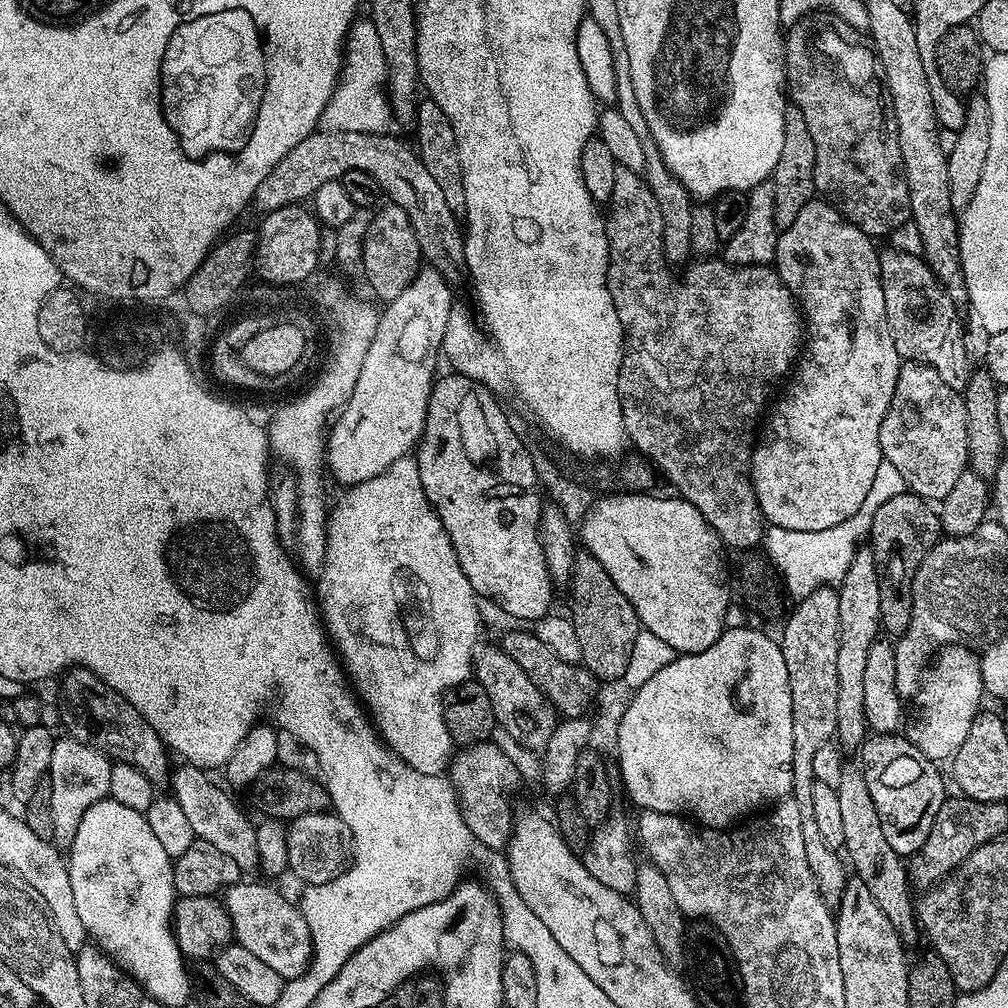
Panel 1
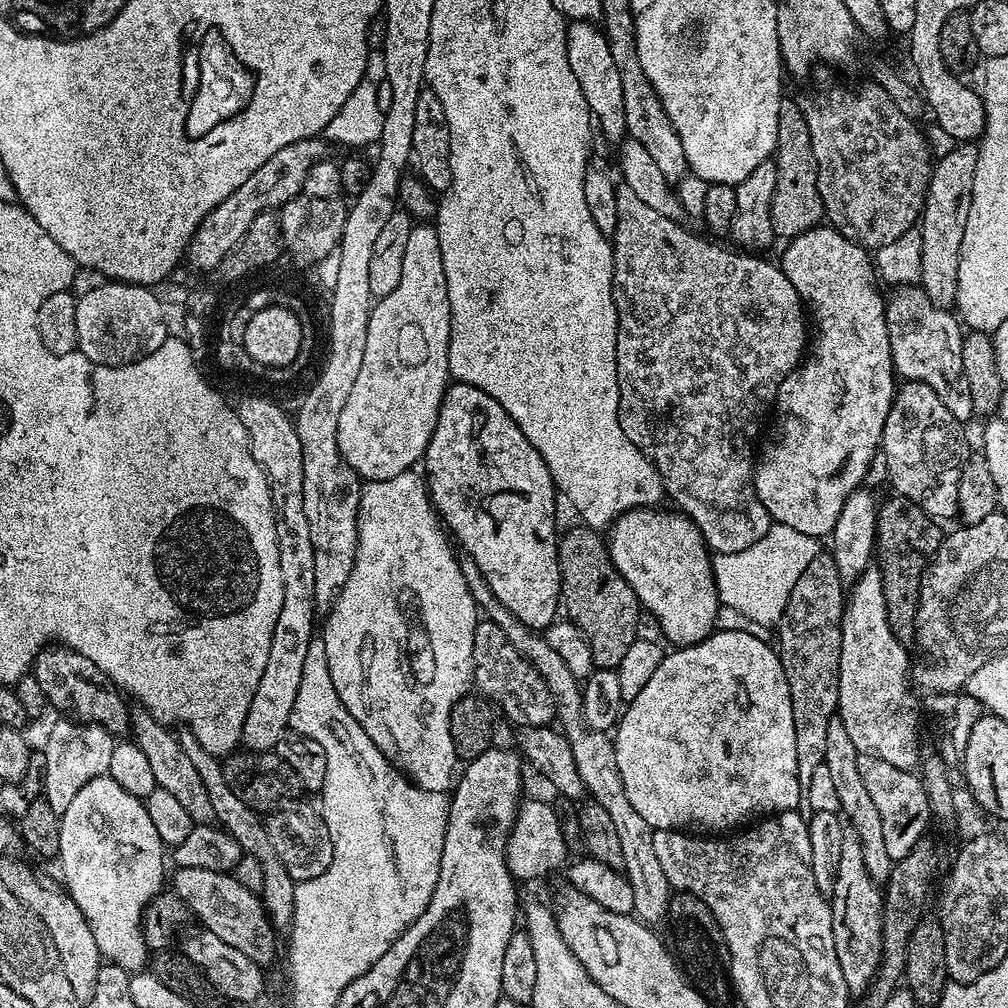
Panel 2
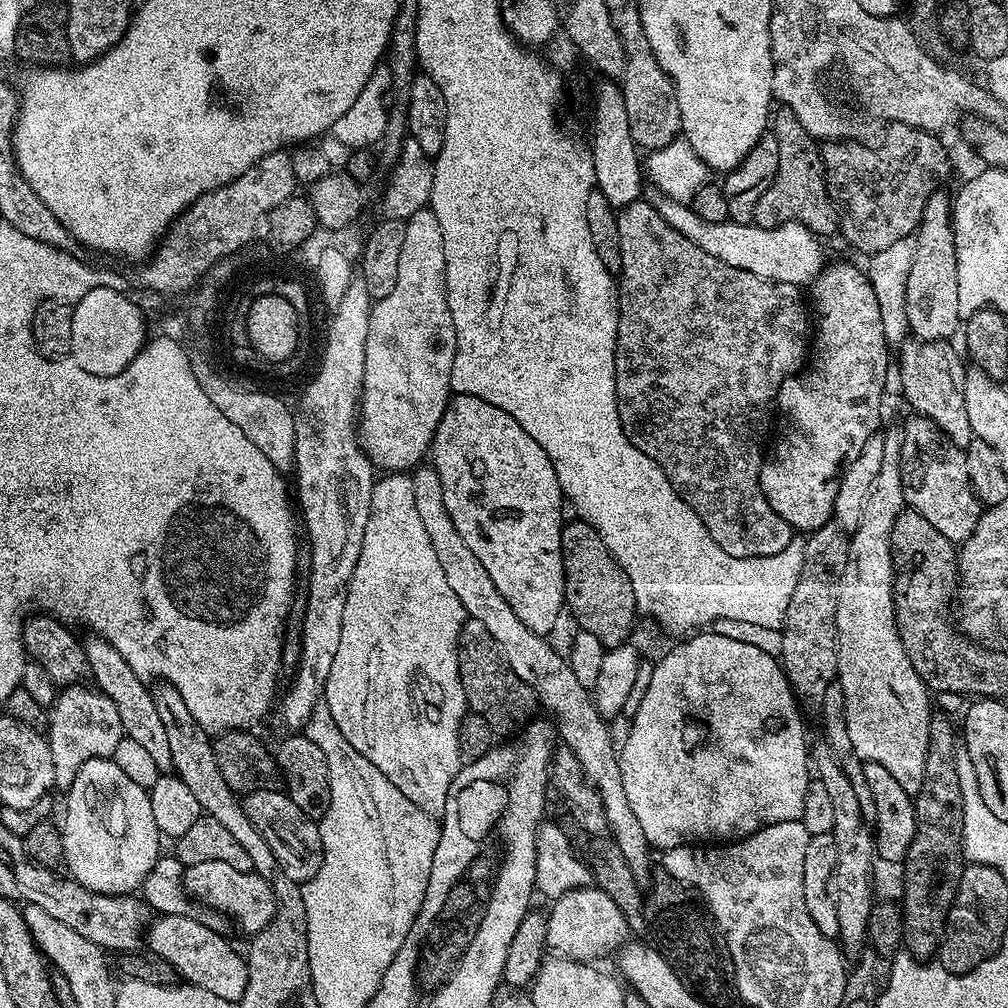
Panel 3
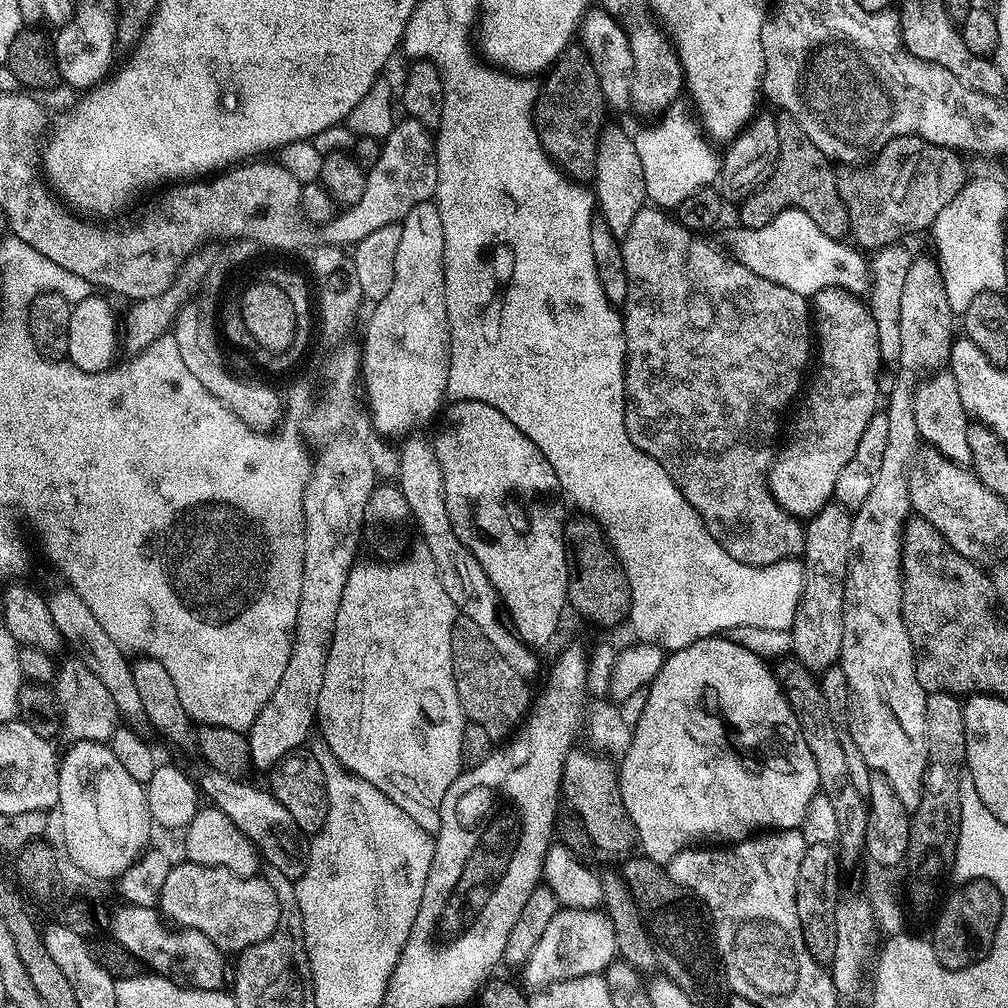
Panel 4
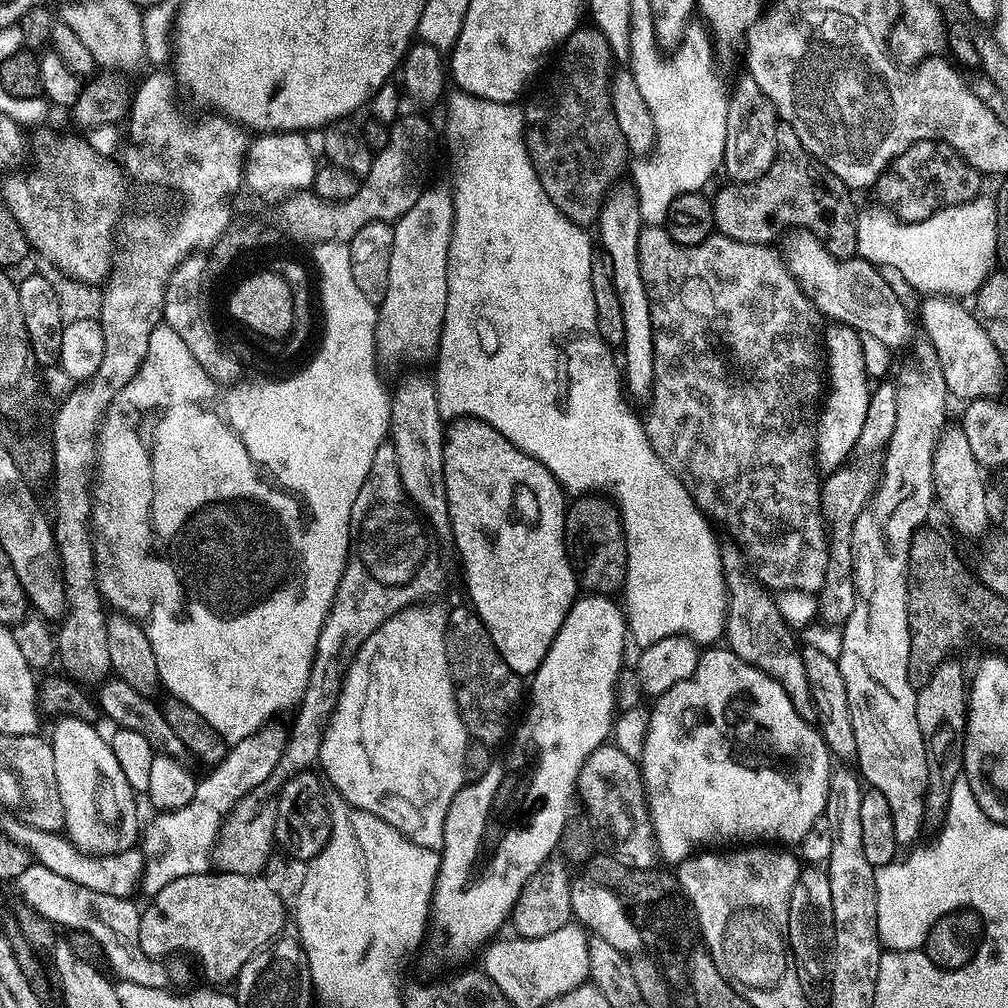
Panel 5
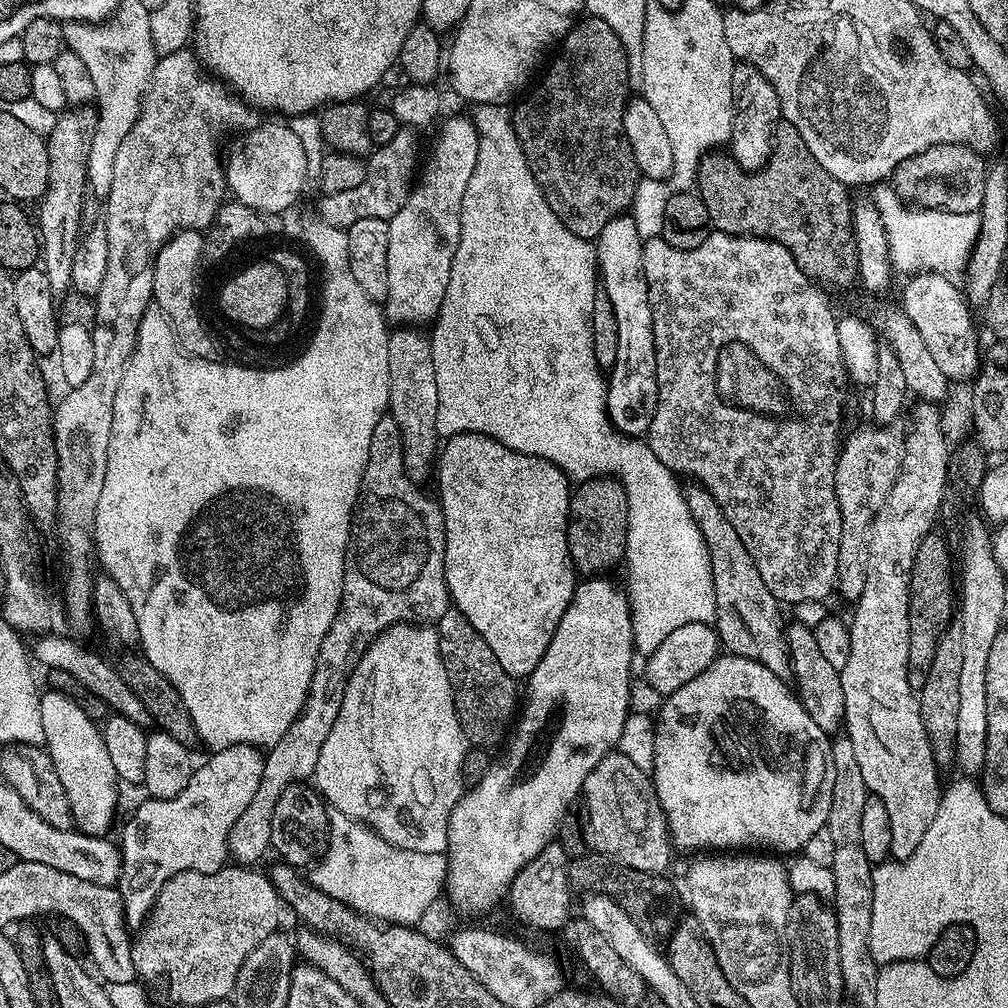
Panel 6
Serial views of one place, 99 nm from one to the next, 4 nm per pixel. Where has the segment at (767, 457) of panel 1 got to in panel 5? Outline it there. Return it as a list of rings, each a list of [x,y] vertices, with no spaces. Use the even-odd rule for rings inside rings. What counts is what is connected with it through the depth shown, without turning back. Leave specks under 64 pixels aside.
[[[845,326],[833,328],[836,329],[829,336],[827,333],[826,336],[826,395],[823,397],[822,407],[819,409],[818,419],[814,424],[814,460],[818,468],[818,463],[820,463],[821,469],[819,468],[819,471],[824,474],[845,467],[849,463],[848,455],[853,455],[856,452],[858,434],[862,431],[866,419],[866,406],[870,406],[873,389],[868,371],[864,365],[866,348],[865,345],[860,345],[860,340],[862,341],[861,333]]]

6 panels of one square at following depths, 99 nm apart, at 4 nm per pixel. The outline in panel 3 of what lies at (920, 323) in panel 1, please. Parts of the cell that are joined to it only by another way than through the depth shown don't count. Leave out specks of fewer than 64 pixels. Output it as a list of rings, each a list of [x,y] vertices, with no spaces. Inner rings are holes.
[[[915,338],[905,339],[899,345],[900,388],[908,399],[911,411],[938,425],[945,438],[960,448],[967,448],[974,439],[970,430],[970,418],[966,418],[966,398],[964,397],[965,361],[961,353],[951,348],[951,343],[943,340],[922,341]]]

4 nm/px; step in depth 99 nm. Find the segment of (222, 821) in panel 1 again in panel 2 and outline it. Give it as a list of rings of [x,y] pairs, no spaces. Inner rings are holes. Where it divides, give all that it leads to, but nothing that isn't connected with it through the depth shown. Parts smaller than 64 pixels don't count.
[[[139,706],[129,711],[129,729],[131,735],[135,735],[133,736],[135,743],[149,759],[157,787],[169,790],[170,794],[186,808],[193,823],[209,823],[213,817],[213,807],[210,806],[206,786],[203,785],[202,778],[199,778],[186,752],[182,750],[177,735],[167,725],[158,722],[149,711]]]

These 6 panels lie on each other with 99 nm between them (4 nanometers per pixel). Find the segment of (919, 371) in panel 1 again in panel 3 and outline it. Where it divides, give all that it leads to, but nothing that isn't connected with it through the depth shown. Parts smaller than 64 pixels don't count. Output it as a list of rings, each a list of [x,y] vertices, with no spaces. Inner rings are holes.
[[[915,414],[909,417],[902,424],[900,437],[900,477],[905,505],[922,514],[938,534],[953,542],[963,542],[970,538],[982,511],[980,499],[973,494],[968,481],[964,449],[950,443],[933,420]]]

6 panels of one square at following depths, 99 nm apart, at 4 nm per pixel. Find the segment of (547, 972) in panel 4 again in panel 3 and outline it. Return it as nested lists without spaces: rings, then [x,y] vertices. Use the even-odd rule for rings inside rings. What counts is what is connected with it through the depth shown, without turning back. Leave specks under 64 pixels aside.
[[[575,888],[565,896],[555,897],[548,917],[548,948],[557,957],[577,962],[596,962],[607,952],[615,953],[629,939],[630,929],[622,910],[601,888]]]

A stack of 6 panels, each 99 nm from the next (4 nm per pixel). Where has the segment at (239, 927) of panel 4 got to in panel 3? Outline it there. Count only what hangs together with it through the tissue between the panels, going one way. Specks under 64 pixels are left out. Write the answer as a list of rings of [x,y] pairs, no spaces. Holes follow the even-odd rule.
[[[198,862],[187,865],[184,869],[184,887],[195,899],[197,896],[204,906],[226,914],[231,923],[233,920],[247,934],[261,932],[276,913],[274,890],[266,882],[266,878],[254,871],[234,870],[234,866],[226,862]]]

